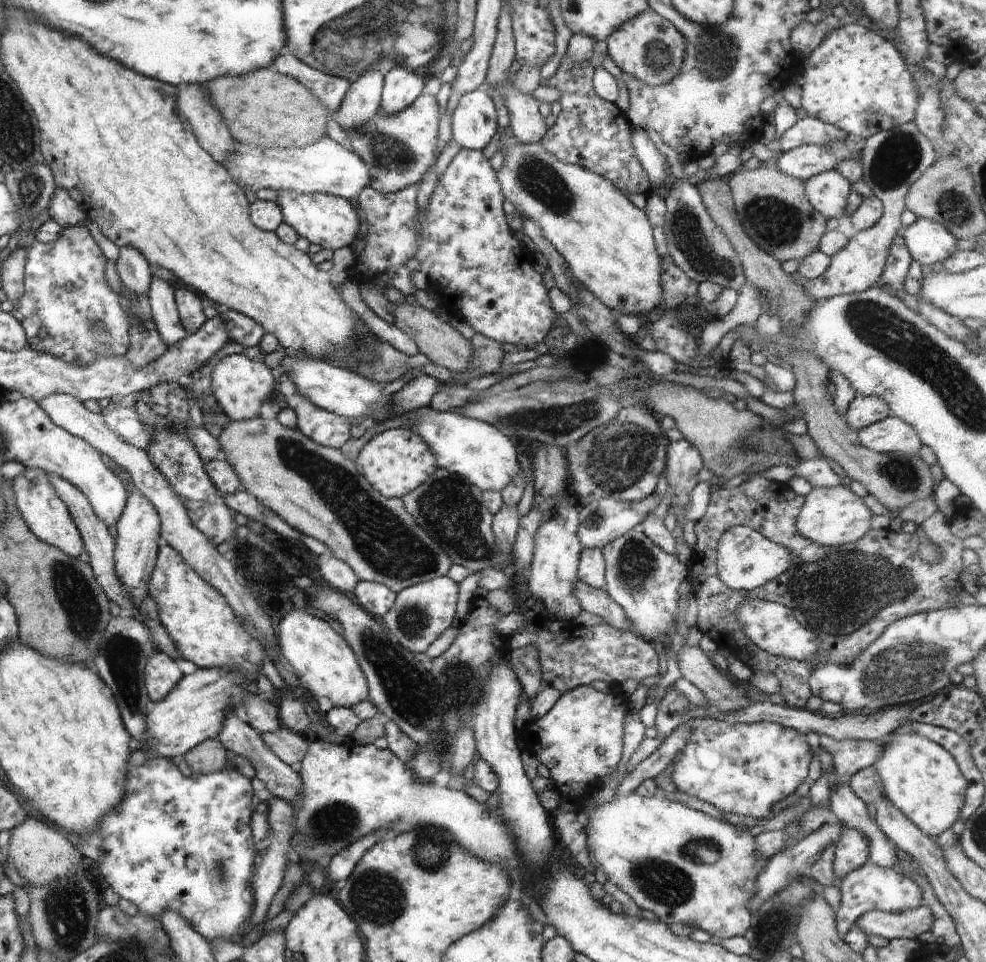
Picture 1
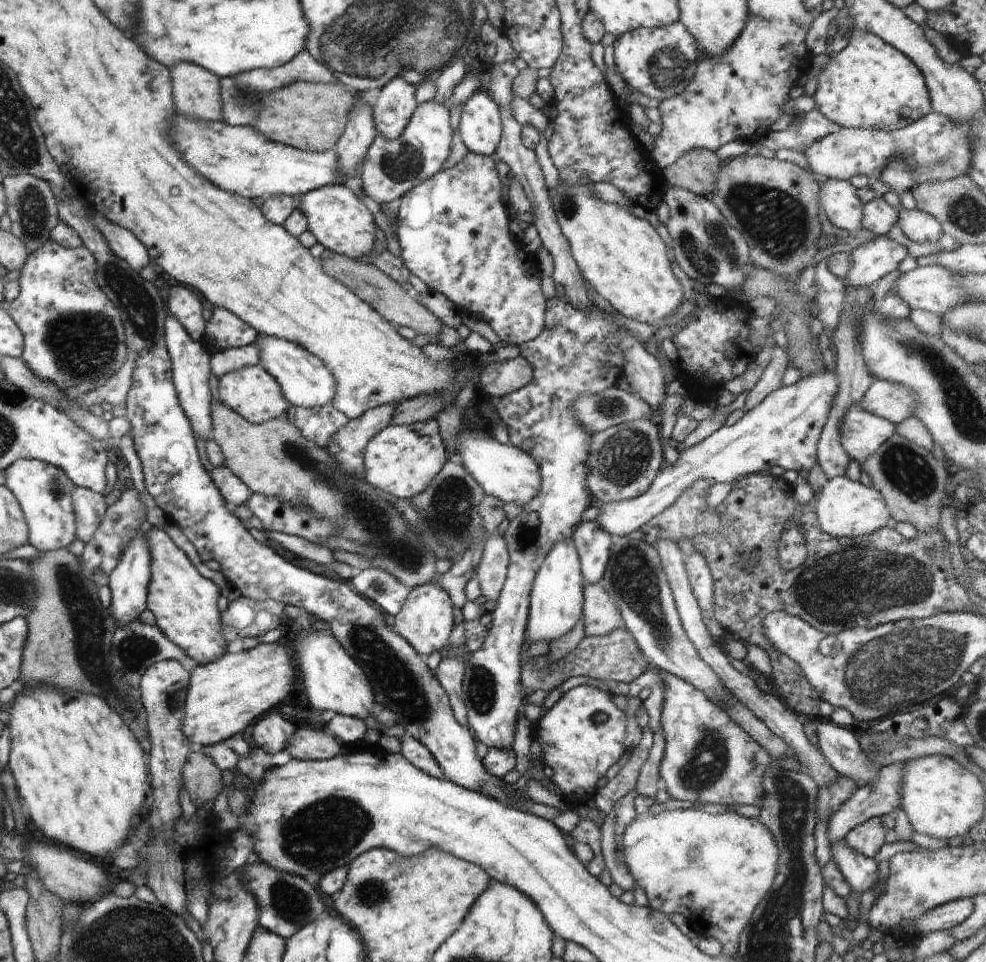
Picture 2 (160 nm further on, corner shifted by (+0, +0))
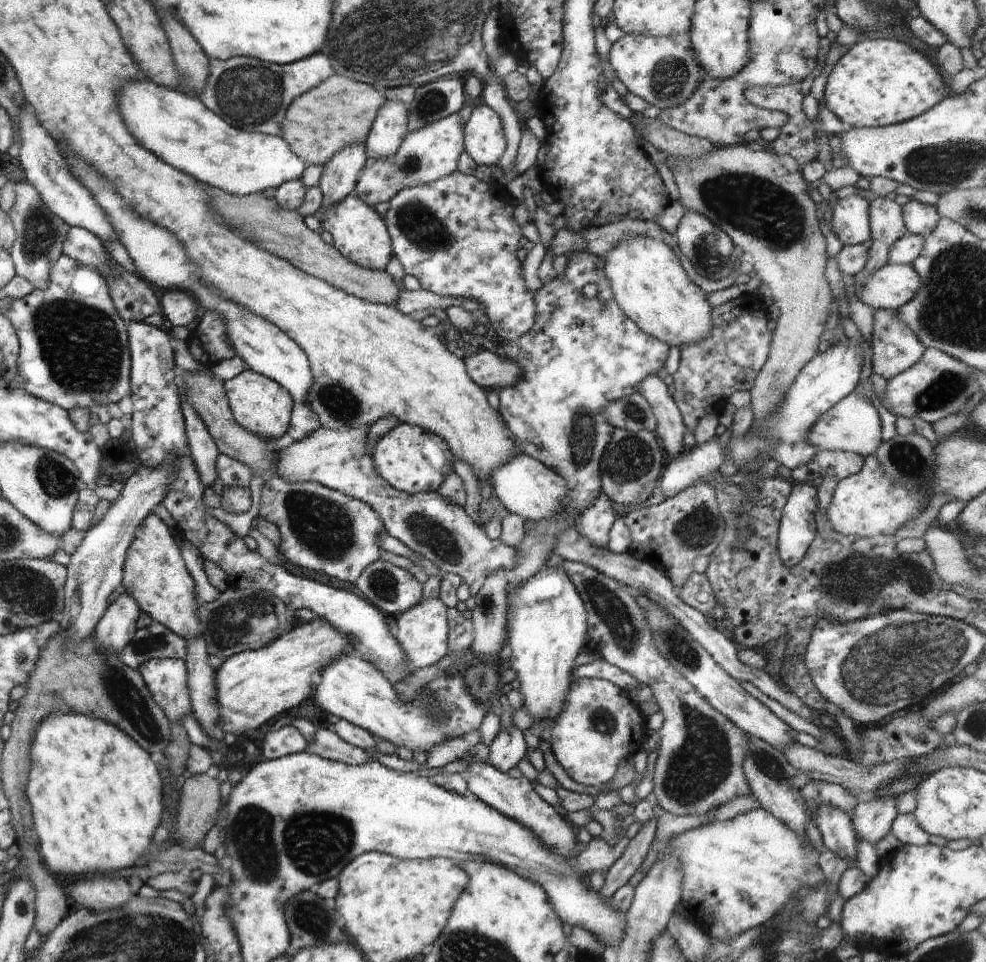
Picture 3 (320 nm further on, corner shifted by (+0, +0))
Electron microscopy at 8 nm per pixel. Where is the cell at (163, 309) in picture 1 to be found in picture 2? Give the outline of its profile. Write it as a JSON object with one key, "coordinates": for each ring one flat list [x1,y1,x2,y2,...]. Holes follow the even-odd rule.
{"coordinates":[[168,314,165,320,165,336,168,354,172,363,173,380,182,410,186,413,195,438,213,438,211,427,211,394,208,378,211,374,210,354,198,341,192,340,176,317]]}

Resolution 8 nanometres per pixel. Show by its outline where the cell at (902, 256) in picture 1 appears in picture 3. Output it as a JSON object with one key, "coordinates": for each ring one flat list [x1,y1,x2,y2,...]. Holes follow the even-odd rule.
{"coordinates":[[888,309,875,310,870,343,871,348,867,370,880,374,886,380,890,380,907,368,914,366,922,358,926,350,926,346,916,338,916,335,910,332,910,329,907,329,895,314]]}

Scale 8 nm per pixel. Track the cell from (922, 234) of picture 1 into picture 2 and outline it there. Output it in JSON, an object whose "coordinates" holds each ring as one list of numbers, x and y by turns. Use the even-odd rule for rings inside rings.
{"coordinates":[[902,209,897,225,914,242,938,242,943,234,941,224,927,212,914,209]]}

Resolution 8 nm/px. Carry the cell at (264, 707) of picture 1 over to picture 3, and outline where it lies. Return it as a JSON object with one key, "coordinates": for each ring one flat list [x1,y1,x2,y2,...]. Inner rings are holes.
{"coordinates":[[285,725,279,730,270,732,265,727,263,740,263,754,266,759,277,759,292,753,307,750,309,743,304,736,292,725]]}

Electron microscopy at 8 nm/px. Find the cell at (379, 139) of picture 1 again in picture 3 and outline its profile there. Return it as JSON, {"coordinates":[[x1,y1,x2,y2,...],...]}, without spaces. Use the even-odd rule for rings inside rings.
{"coordinates":[[454,113,408,133,394,156,387,159,368,157,355,186,357,197,374,207,392,200,403,188,433,183,452,174,457,170,458,157,465,151,463,126,459,113]]}

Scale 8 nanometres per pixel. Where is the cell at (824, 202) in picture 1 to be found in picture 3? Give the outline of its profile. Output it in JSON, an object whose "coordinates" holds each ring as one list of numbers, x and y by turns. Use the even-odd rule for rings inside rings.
{"coordinates":[[862,193,839,200,833,209,831,227,844,245,868,242,871,239,868,197]]}

